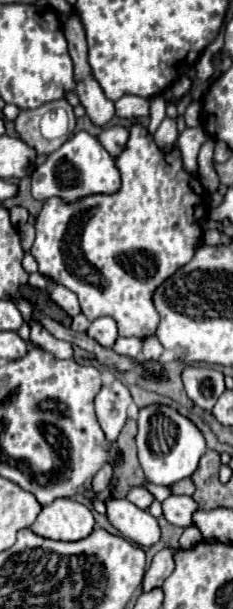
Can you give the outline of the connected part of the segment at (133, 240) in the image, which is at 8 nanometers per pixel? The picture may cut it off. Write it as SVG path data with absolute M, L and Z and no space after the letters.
M133 125L129 129L131 137L129 137L129 143L127 147L123 149L123 153L119 157L115 157L115 163L121 171L121 191L113 193L113 195L89 195L77 203L63 203L61 199L57 197L51 197L45 201L43 205L43 211L39 213L37 221L35 221L35 229L37 229L37 239L35 239L35 251L31 249L31 255L35 257L37 265L39 265L39 273L45 275L49 281L53 283L61 283L63 287L67 287L69 291L73 291L77 297L79 297L79 303L81 303L81 309L83 309L83 315L93 321L97 317L103 317L103 315L109 315L115 319L117 327L119 327L119 335L121 337L139 337L139 339L145 339L145 337L151 337L159 325L159 315L153 307L153 291L167 279L171 277L179 267L183 267L185 263L191 261L191 257L195 255L197 251L197 243L201 243L203 239L203 233L201 229L195 225L199 219L203 219L207 213L209 213L209 203L207 203L207 191L201 187L199 179L189 175L185 169L183 169L183 163L181 163L181 153L177 149L159 149L153 141L153 137L147 133L145 127L141 125Z

